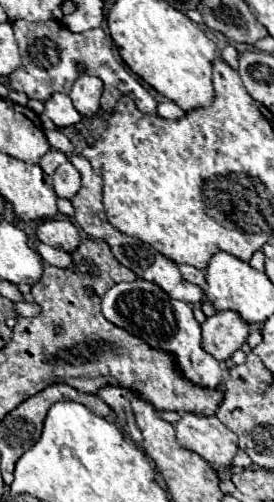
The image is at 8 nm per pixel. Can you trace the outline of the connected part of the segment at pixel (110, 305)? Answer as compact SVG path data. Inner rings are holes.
M148 280L120 282L114 284L102 296L102 312L106 320L124 328L126 332L142 338L148 346L156 350L164 350L176 358L176 366L180 366L180 374L196 386L202 388L218 388L222 384L222 368L220 362L206 354L200 346L200 324L194 320L192 308L186 302L170 298L160 286Z

